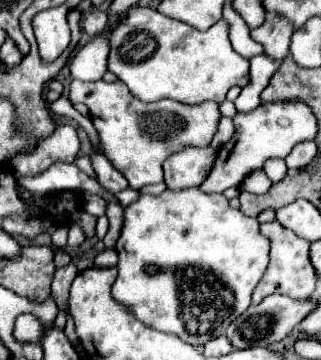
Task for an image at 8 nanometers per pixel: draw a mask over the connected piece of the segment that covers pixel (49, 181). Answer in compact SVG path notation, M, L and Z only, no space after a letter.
M55 162L51 168L47 168L45 172L41 172L35 178L23 178L21 186L35 194L61 192L61 190L73 190L73 192L83 192L83 194L101 194L107 202L118 203L113 194L101 190L101 186L95 178L89 178L75 164L65 164L65 162Z

